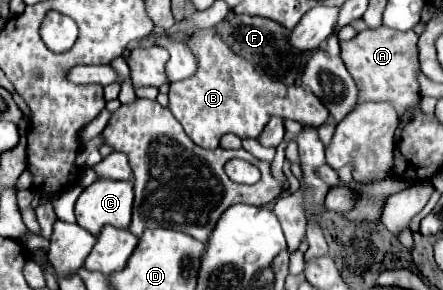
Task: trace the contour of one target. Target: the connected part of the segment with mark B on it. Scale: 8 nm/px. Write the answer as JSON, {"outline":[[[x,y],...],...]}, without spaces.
{"outline":[[[192,30],[186,44],[198,58],[198,70],[194,76],[170,84],[168,110],[182,124],[194,144],[214,150],[218,148],[220,138],[228,132],[240,138],[258,138],[272,116],[316,128],[330,120],[326,106],[310,90],[304,90],[302,86],[286,86],[260,74],[250,62],[234,54],[214,30]]]}

